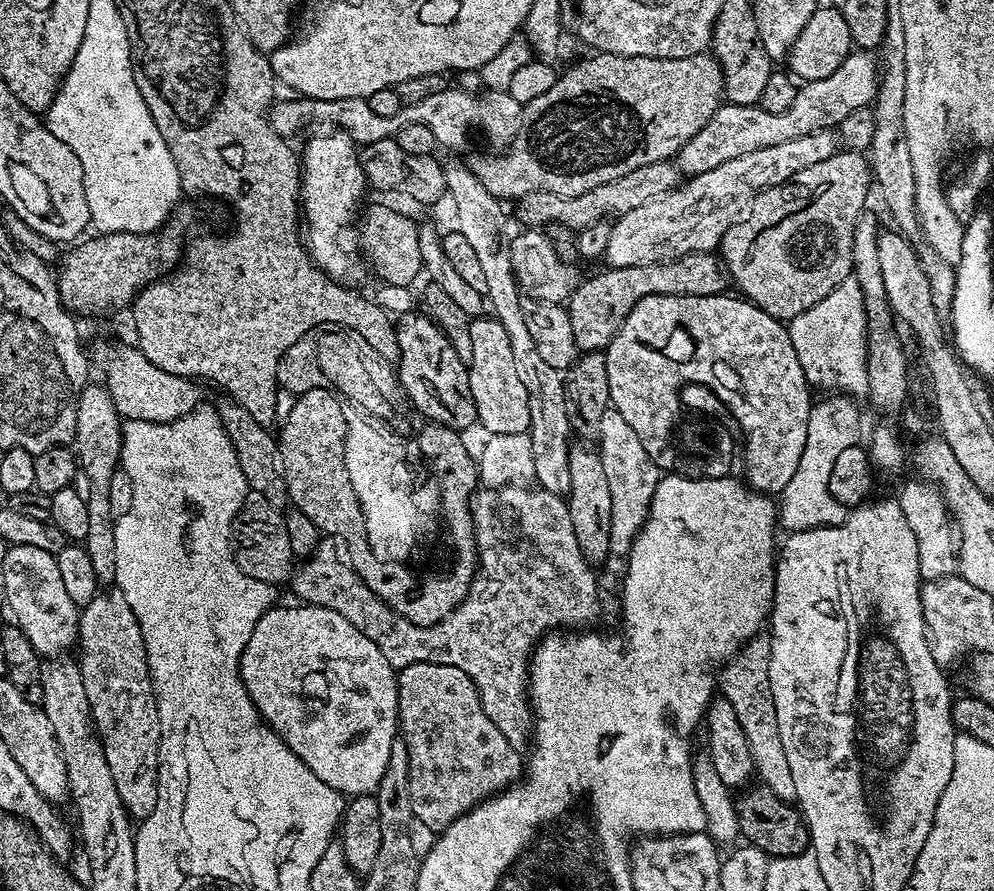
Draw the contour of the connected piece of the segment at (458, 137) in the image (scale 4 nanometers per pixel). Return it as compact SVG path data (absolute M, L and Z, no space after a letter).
M449 86L441 93L432 94L420 104L408 102L401 107L398 114L390 118L382 118L382 114L374 114L370 110L367 99L346 98L345 100L309 100L307 98L292 98L296 100L277 99L270 109L270 119L274 130L279 136L293 138L299 132L307 133L311 124L336 124L339 131L345 132L357 145L367 146L395 137L408 126L421 124L434 134L437 145L443 148L460 148L464 144L464 135L468 128L484 128L486 135L492 139L493 149L504 150L521 135L526 124L526 108L512 97L511 91L485 91L483 94L465 92L459 86Z

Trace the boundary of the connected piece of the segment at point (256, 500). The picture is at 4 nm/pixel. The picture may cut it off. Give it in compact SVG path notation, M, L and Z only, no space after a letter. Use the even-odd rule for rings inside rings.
M249 491L234 521L234 555L236 565L250 578L263 584L287 585L294 571L292 536L284 525L285 513L274 507L262 494Z

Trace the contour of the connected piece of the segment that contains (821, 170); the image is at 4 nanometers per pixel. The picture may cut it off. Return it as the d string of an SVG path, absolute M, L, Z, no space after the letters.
M837 150L833 156L826 158L826 162L818 162L814 166L806 166L806 170L794 174L794 178L788 180L785 184L776 184L774 187L766 188L758 193L752 199L751 204L748 205L744 215L735 224L731 224L726 230L724 237L720 239L718 255L724 265L724 271L728 273L729 281L734 285L735 291L743 299L749 300L752 304L757 304L759 308L766 310L766 314L770 314L775 320L781 322L793 320L798 314L810 310L810 306L818 306L818 302L822 302L822 298L826 298L826 294L830 294L830 290L834 290L845 278L853 275L854 230L856 229L858 218L866 210L867 204L864 203L868 200L868 187L871 189L873 184L870 160L865 153Z

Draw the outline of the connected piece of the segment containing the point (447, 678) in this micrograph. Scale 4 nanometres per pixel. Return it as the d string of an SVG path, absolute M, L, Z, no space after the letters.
M418 662L414 666L399 669L396 685L400 711L398 732L410 758L410 802L415 823L419 827L421 824L429 828L432 834L445 832L477 804L507 792L521 779L521 753L509 740L502 738L502 730L498 730L498 726L486 718L486 710L480 705L480 691L466 670L458 670L458 666Z

